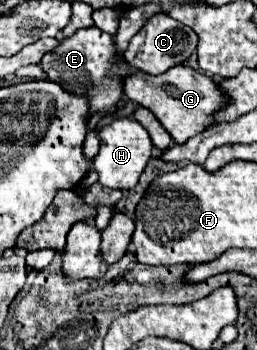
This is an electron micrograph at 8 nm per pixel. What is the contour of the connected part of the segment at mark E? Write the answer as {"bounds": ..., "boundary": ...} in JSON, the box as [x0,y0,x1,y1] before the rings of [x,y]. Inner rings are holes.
{"bounds":[39,27,133,113],"boundary":[[[87,27],[87,29],[75,31],[75,35],[71,37],[61,39],[61,43],[53,51],[49,51],[49,55],[43,55],[39,65],[47,73],[47,79],[59,83],[67,91],[77,95],[89,95],[91,113],[97,113],[97,111],[113,113],[117,107],[117,101],[123,95],[121,79],[133,71],[133,67],[127,67],[127,65],[119,67],[119,63],[123,63],[123,59],[115,51],[113,37],[103,33],[97,27]]]}

